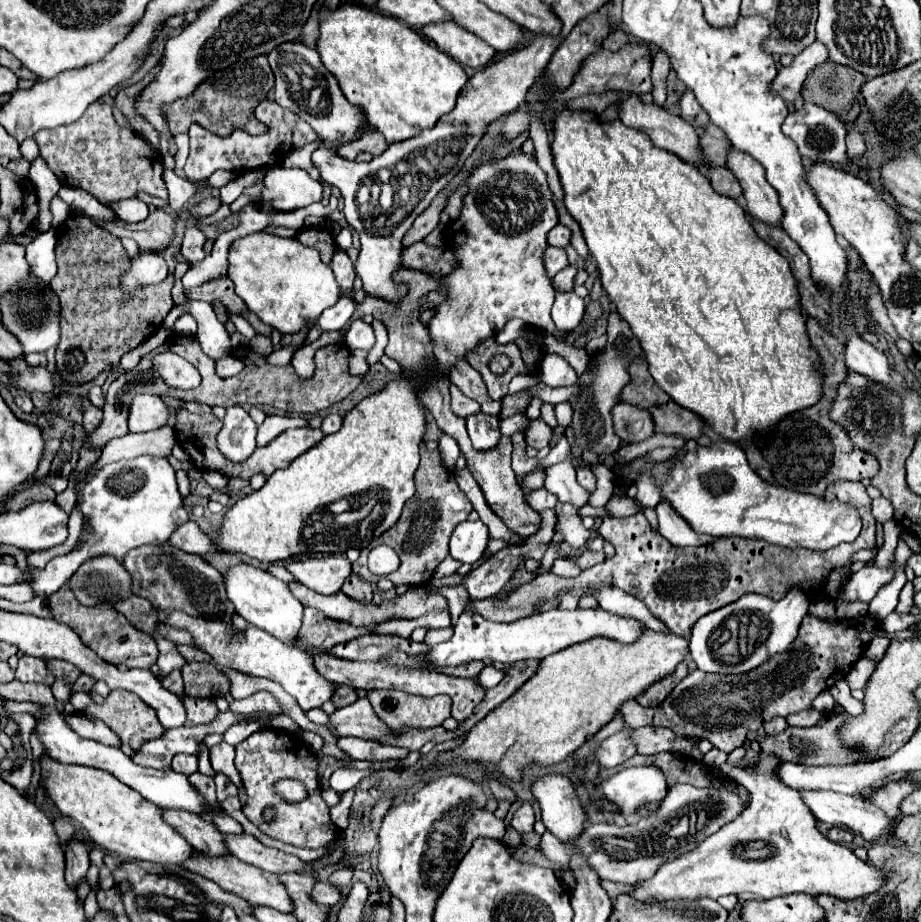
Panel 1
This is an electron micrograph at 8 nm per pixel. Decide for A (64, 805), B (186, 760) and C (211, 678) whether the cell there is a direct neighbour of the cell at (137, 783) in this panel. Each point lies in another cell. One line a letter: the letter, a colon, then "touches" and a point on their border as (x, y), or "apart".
A: touches (111, 775)
B: touches (179, 771)
C: apart

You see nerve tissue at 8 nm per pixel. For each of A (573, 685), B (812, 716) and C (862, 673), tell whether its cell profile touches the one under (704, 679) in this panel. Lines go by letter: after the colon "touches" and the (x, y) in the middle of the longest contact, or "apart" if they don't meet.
A: touches (625, 701)
B: touches (798, 711)
C: touches (853, 666)

